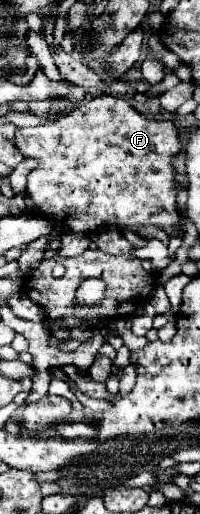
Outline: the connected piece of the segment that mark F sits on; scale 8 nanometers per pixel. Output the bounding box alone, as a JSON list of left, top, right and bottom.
[16,95,182,235]

